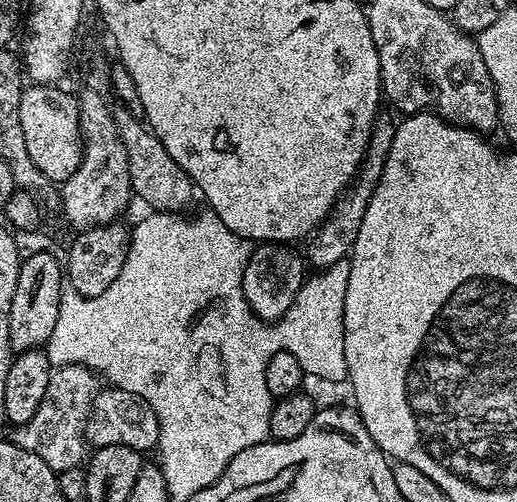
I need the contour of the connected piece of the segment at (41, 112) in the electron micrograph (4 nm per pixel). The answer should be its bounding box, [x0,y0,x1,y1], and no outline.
[20,84,83,184]

